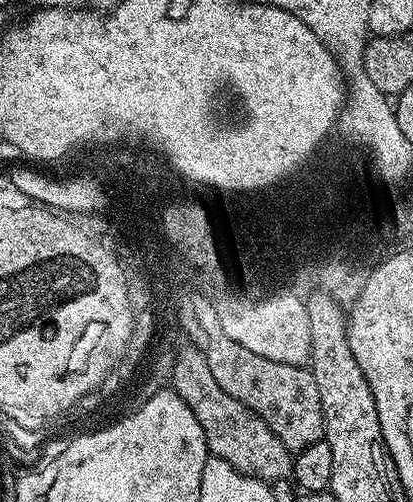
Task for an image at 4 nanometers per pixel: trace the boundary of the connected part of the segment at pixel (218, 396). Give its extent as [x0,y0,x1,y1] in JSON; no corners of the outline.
[169,344,292,483]

